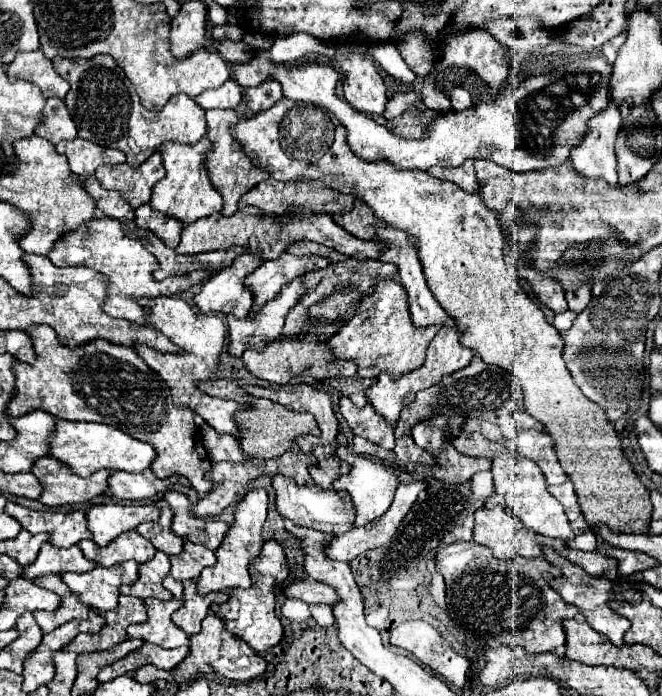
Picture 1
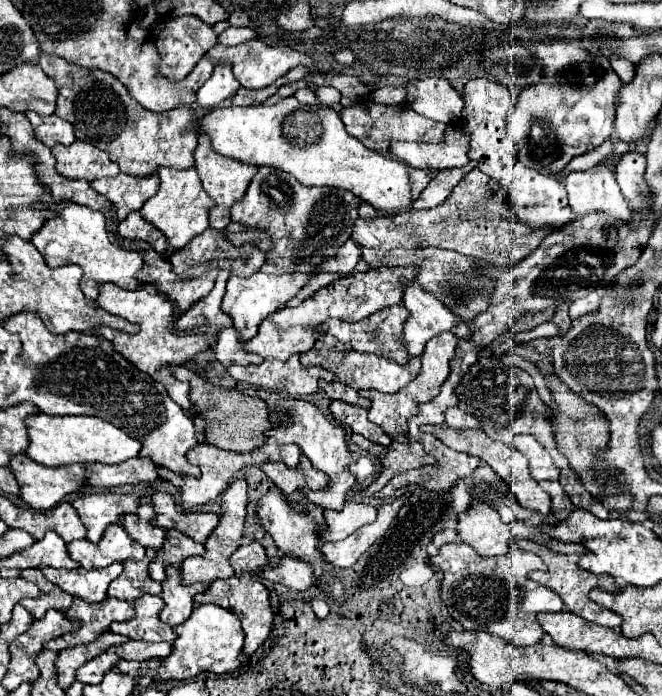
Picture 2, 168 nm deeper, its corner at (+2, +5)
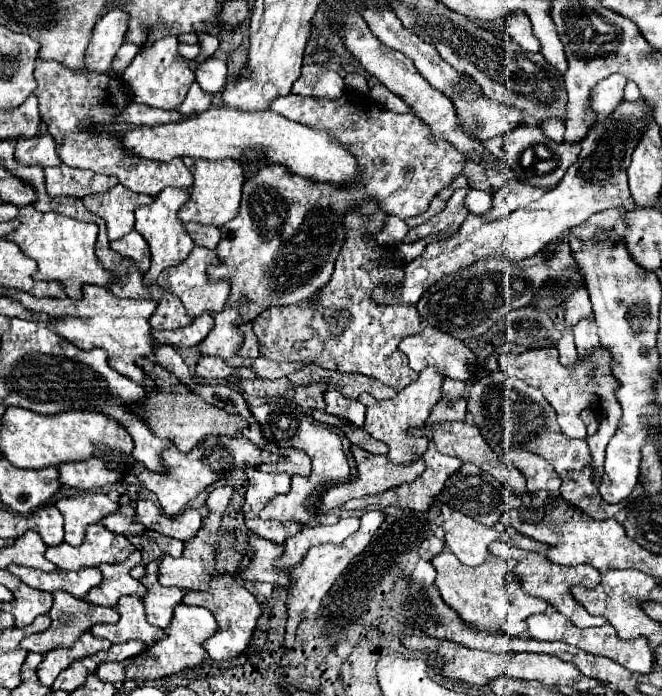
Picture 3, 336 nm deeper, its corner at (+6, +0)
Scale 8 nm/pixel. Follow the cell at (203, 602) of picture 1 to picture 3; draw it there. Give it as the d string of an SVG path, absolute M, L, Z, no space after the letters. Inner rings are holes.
M155 561L147 565L147 575L145 575L145 579L141 579L141 583L147 587L147 595L143 597L147 621L151 625L165 629L173 619L175 607L183 599L183 589L163 587L159 583L159 567Z

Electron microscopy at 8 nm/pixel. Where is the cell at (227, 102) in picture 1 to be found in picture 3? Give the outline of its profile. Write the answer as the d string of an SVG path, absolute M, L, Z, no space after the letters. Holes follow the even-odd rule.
M207 59L195 71L197 83L209 95L219 95L227 85L227 65L221 59Z

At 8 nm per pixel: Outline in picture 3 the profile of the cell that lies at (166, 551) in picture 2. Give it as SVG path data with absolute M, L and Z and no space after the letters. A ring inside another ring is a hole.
M145 531L145 535L137 535L137 537L129 537L129 541L135 545L135 549L141 551L143 561L139 567L135 567L131 571L133 579L141 579L145 575L145 567L149 561L161 561L163 555L171 555L171 557L181 557L183 555L183 543L173 539L173 537L165 537L157 531Z

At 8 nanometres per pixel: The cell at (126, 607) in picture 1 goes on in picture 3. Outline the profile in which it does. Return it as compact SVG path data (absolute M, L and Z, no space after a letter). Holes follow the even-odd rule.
M55 591L53 595L53 607L49 611L49 617L51 617L51 627L43 633L37 633L37 635L31 635L31 637L25 637L21 641L21 647L25 651L35 651L35 653L47 653L47 651L53 651L53 649L69 649L83 633L87 633L95 623L117 623L119 619L119 613L115 609L109 609L109 607L99 607L99 605L93 605L89 601L83 601L83 599L77 599L65 591Z

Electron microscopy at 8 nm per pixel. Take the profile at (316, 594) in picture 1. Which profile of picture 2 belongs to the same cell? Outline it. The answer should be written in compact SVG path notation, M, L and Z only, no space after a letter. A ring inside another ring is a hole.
M281 556L275 566L261 568L259 576L293 590L307 590L315 580L313 568L307 562L301 562L293 556Z

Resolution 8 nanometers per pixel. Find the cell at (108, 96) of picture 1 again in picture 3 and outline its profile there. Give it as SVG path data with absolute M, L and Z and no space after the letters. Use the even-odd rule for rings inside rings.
M39 61L35 67L35 79L35 93L39 97L43 123L53 139L57 139L57 151L65 165L115 175L127 189L153 197L169 185L191 187L193 175L181 157L161 163L141 159L121 145L117 117L131 105L131 97L121 79L113 79L95 71L69 71L57 61Z

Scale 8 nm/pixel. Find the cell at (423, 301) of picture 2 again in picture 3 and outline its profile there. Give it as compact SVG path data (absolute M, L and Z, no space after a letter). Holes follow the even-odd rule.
M423 327L419 333L403 337L399 343L399 351L407 355L409 359L409 367L413 371L423 371L425 367L437 367L441 371L443 377L451 377L451 379L467 379L469 371L475 369L475 355L473 351L459 339L451 337L449 333L437 329L437 327Z

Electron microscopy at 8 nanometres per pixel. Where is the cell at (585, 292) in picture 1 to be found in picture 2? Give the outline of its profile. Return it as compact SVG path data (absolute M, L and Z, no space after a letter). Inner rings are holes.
M591 292L589 296L575 300L569 306L569 312L571 312L571 318L581 318L583 314L589 314L589 312L593 312L597 308L599 308L599 296L597 296L597 292Z

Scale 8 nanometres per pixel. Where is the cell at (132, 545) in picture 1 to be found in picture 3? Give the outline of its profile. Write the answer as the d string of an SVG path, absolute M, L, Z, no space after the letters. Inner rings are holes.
M101 523L89 527L85 543L81 547L73 547L69 543L61 543L57 547L49 547L47 559L65 571L79 571L83 567L97 567L101 563L123 563L135 547L127 537L115 535L107 531Z

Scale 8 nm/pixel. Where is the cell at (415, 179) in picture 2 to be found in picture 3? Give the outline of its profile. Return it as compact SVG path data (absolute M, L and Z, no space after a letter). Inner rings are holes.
M347 91L337 101L313 99L313 97L301 97L289 93L285 97L275 99L271 103L271 109L291 121L329 131L339 143L343 143L357 157L359 165L363 165L363 175L359 185L349 189L339 189L329 183L313 183L309 179L289 175L285 167L263 167L247 177L243 185L243 199L239 213L221 227L221 241L217 247L217 255L221 263L209 267L211 279L229 279L231 283L229 303L233 303L237 295L249 295L253 307L245 311L245 323L255 319L267 307L295 305L311 297L321 287L325 287L325 283L329 283L333 275L335 259L341 253L343 241L347 237L345 215L351 209L363 205L369 199L375 199L379 203L379 209L387 215L397 215L401 219L419 215L429 207L429 199L433 199L433 195L437 195L437 191L441 191L445 183L451 183L465 167L463 153L457 151L449 141L437 139L431 133L429 125L425 125L419 117L385 111L383 107L377 107L377 103L373 103L369 97L361 93Z

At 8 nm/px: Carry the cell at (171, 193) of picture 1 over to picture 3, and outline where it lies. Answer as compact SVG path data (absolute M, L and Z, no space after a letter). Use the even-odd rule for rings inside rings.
M165 187L151 205L141 205L135 211L135 229L145 237L145 241L149 243L149 249L151 249L151 267L145 273L147 285L155 283L163 269L181 263L189 255L189 251L195 247L183 221L179 221L179 217L177 217L179 209L189 201L189 193L191 191L187 187Z

